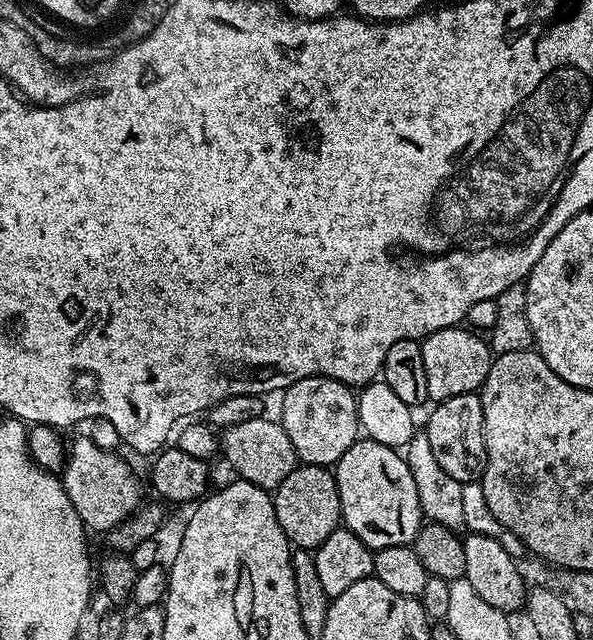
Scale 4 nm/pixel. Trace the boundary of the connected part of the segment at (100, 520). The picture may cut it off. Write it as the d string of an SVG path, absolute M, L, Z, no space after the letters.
M81 435L72 445L70 442L69 448L66 450L65 464L61 474L63 490L69 495L77 515L83 520L84 526L88 530L99 529L98 531L106 531L117 527L117 523L124 521L141 504L139 485L135 482L135 477L131 474L130 467L118 455L118 452L97 447L97 444L91 441L87 435Z

